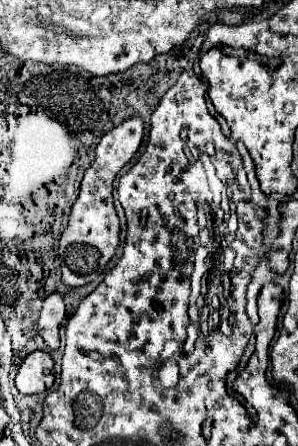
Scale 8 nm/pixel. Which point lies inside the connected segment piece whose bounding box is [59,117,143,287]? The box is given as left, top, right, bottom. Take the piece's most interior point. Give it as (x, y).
(90, 239)

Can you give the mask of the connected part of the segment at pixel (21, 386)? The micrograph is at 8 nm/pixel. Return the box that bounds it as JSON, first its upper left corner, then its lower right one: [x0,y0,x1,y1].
[15,351,53,395]

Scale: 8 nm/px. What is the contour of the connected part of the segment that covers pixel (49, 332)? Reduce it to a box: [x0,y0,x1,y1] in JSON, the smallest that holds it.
[37,293,65,349]

